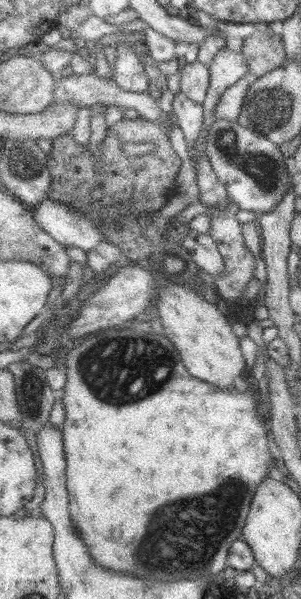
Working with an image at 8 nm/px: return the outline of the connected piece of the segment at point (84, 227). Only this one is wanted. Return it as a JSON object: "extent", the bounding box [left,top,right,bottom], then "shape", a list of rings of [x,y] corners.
{"extent":[29,198,108,252],"shape":[[[45,198],[29,210],[33,211],[37,225],[67,249],[77,248],[87,252],[103,242],[108,243],[107,235],[97,229],[91,219],[63,203]]]}

